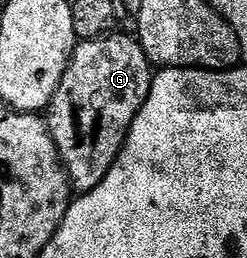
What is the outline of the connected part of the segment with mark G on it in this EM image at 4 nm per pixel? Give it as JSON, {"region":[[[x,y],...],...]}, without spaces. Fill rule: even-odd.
{"region":[[[113,33],[105,39],[85,39],[77,42],[72,60],[68,63],[66,73],[46,108],[48,128],[54,137],[64,170],[68,172],[68,181],[76,193],[87,193],[96,188],[110,173],[114,161],[124,148],[126,137],[134,125],[134,117],[142,109],[146,97],[152,88],[154,74],[153,64],[148,62],[139,39],[131,34]]]}

